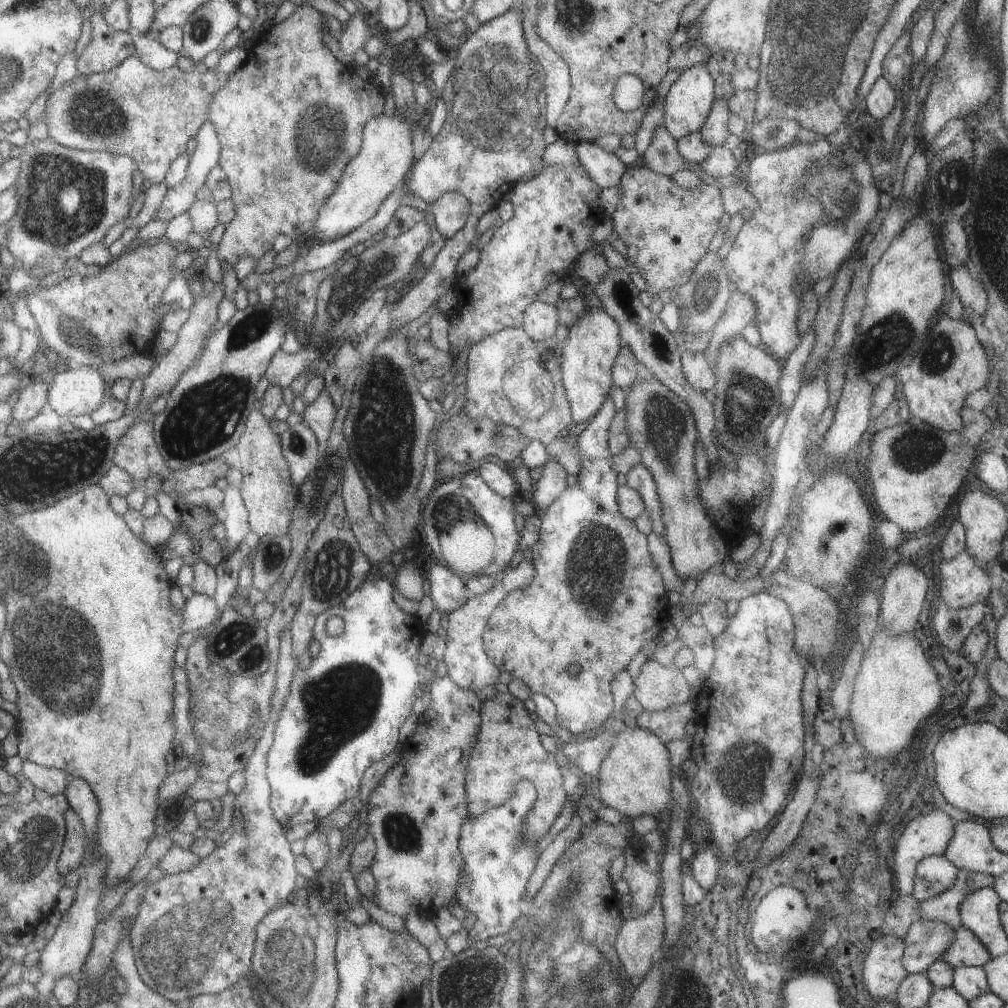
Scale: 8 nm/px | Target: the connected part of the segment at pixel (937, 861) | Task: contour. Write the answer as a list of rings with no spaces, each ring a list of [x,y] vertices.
[[[943,856],[923,858],[915,868],[911,898],[919,904],[949,890],[957,878],[957,868]]]

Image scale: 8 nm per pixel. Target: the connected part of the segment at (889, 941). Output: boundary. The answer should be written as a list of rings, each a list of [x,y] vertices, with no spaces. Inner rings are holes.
[[[881,936],[867,950],[861,976],[865,990],[875,1002],[891,1000],[901,986],[901,980],[907,976],[905,968],[901,966],[903,952],[903,940],[897,940],[895,936]]]

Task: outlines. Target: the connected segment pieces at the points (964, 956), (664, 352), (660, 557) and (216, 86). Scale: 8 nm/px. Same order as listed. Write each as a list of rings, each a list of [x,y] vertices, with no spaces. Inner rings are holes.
[[[959,926],[955,930],[955,938],[953,944],[949,946],[949,950],[941,956],[941,962],[949,964],[953,970],[955,968],[983,968],[987,962],[991,960],[991,956],[987,954],[987,950],[979,944],[979,940],[963,926]]]
[[[607,270],[605,278],[595,286],[593,292],[601,300],[599,306],[605,310],[605,314],[609,314],[609,318],[613,318],[613,322],[619,326],[621,348],[623,346],[631,348],[635,360],[645,366],[647,374],[653,374],[665,388],[669,388],[673,394],[677,394],[689,406],[689,410],[695,418],[697,438],[707,452],[709,466],[713,468],[719,462],[719,456],[721,456],[721,454],[717,454],[719,448],[711,442],[711,434],[713,434],[713,428],[715,428],[715,408],[713,408],[713,402],[705,400],[703,392],[689,386],[685,374],[681,372],[681,348],[677,346],[677,340],[673,338],[673,334],[665,328],[665,324],[655,314],[649,312],[649,308],[645,308],[639,302],[639,298],[637,298],[639,292],[631,284],[629,274],[625,274],[623,270]]]
[[[655,532],[647,534],[647,550],[649,550],[649,556],[651,556],[655,568],[661,574],[661,582],[663,582],[665,590],[667,592],[681,592],[683,580],[673,570],[671,556],[669,556],[669,546],[665,544],[663,536],[659,536]]]
[[[133,54],[109,72],[71,78],[67,84],[63,84],[47,98],[41,122],[47,126],[47,136],[51,142],[71,150],[129,156],[135,162],[137,172],[145,178],[145,186],[161,184],[171,162],[177,156],[185,154],[187,140],[199,130],[199,126],[205,120],[209,120],[209,104],[217,90],[221,90],[227,82],[227,74],[197,74],[195,68],[191,72],[183,72],[177,66],[171,66],[157,72],[141,64],[141,60]]]

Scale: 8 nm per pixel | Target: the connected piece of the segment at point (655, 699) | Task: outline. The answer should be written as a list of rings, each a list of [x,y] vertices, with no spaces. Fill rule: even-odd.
[[[647,658],[633,680],[631,696],[639,702],[639,710],[659,712],[667,706],[689,702],[691,690],[681,676],[681,670],[675,666],[659,666],[659,662]]]

